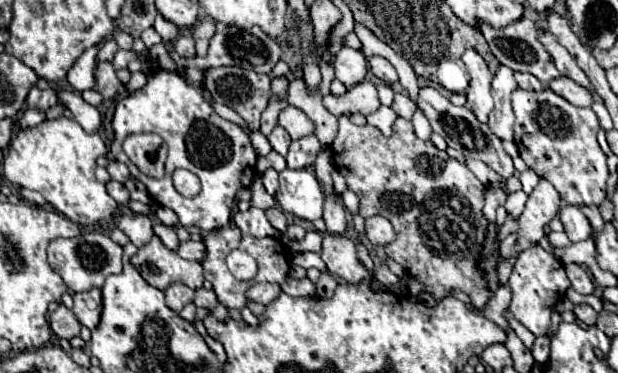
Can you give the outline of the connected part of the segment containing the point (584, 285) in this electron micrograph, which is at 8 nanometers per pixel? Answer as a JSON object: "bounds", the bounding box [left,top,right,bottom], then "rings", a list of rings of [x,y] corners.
{"bounds":[566,264,594,294],"rings":[[[568,264],[566,266],[566,274],[572,282],[572,288],[580,294],[592,294],[594,292],[594,282],[592,282],[592,276],[582,270],[578,264]]]}

